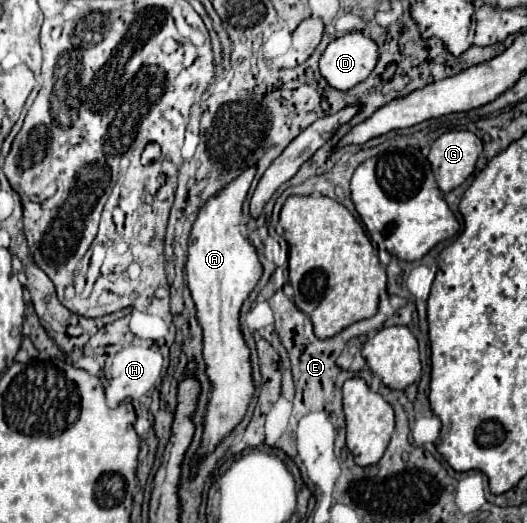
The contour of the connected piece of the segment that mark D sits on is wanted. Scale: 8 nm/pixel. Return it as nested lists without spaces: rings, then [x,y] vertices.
[[[350,32],[328,44],[320,58],[320,72],[336,90],[350,90],[364,82],[378,64],[378,46],[362,32]]]

